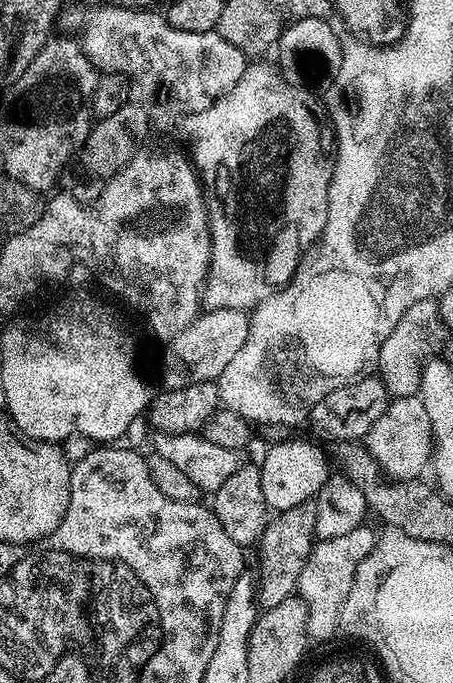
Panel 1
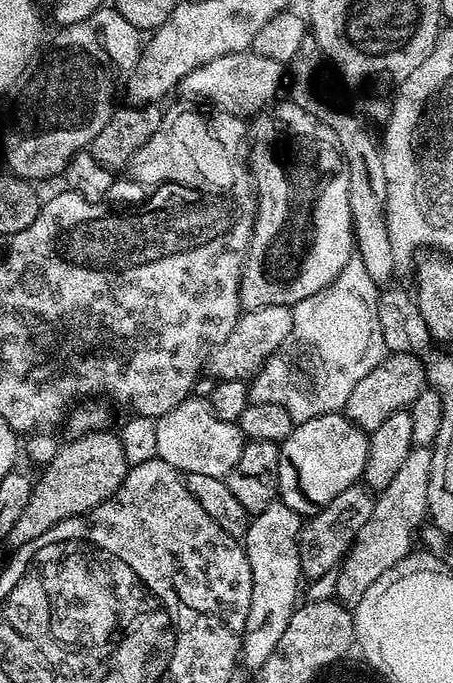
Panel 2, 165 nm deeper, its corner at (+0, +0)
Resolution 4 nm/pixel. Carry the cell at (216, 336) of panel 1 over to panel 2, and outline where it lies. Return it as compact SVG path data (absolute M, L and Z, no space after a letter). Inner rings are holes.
M279 304L265 308L253 308L245 311L240 320L230 330L226 342L222 342L206 361L206 372L216 376L217 381L242 380L247 381L256 375L264 363L278 350L290 332L292 325L291 307Z

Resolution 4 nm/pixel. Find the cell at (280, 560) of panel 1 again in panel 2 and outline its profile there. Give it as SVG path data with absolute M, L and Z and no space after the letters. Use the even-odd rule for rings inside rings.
M357 482L350 485L334 502L321 508L303 521L298 542L300 555L300 574L305 581L315 582L324 576L331 576L340 567L340 561L352 548L356 535L370 522L370 514L376 505L376 496L363 483Z

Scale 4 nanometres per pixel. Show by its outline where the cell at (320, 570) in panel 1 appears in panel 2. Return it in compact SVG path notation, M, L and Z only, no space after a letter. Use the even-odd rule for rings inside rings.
M413 447L406 462L402 462L402 467L398 469L398 474L394 474L394 478L390 478L390 486L386 486L376 496L376 505L370 514L370 522L366 522L366 526L362 526L351 550L340 561L340 567L334 576L334 596L344 608L354 610L358 606L358 602L362 602L362 594L366 594L366 590L370 590L370 586L374 586L374 582L378 582L378 578L382 578L382 574L386 574L386 570L390 570L390 566L402 562L413 551L412 540L414 544L414 537L428 516L428 487L430 486L431 469L431 447Z

